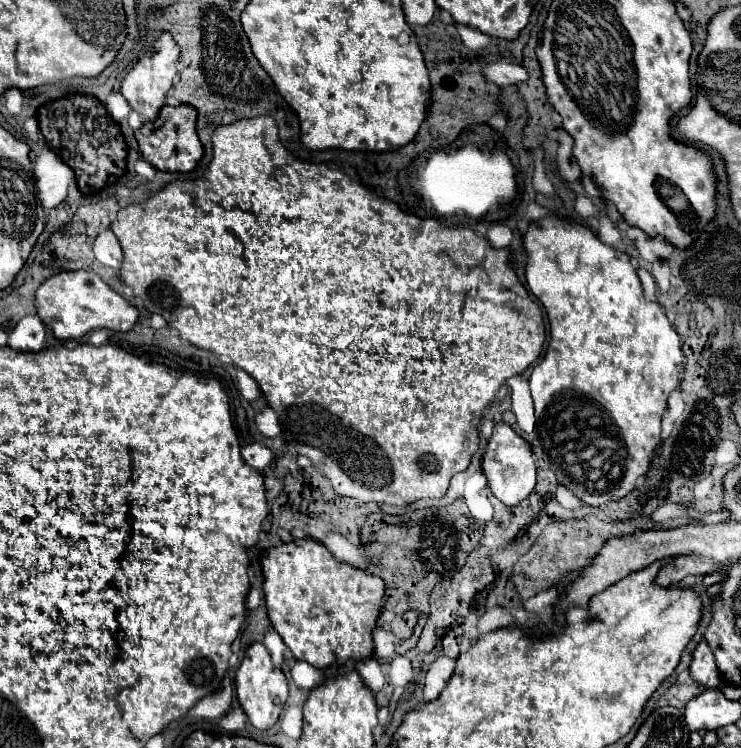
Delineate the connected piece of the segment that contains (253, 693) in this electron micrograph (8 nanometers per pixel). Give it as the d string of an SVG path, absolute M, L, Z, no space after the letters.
M252 644L236 672L236 696L238 702L244 710L244 714L248 716L250 724L258 730L268 730L276 724L282 708L286 706L288 700L288 682L286 676L282 674L282 670L274 668L272 660L270 660L270 652L266 650L264 644Z

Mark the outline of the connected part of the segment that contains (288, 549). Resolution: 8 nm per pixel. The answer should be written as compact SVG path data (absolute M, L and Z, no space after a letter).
M306 538L272 548L262 558L264 570L264 598L272 628L282 636L296 660L304 660L314 668L342 666L348 660L368 660L374 656L372 632L382 612L384 582L364 570L356 570L344 562L338 562L324 544Z

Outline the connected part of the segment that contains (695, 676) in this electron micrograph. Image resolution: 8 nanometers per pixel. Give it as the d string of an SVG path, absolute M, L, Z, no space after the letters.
M702 640L694 652L692 664L690 664L690 676L696 684L714 690L720 686L720 674L716 668L716 660L706 644L706 640Z

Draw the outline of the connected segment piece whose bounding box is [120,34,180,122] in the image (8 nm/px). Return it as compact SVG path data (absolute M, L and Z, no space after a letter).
M162 34L162 38L154 44L154 48L146 56L142 56L142 60L138 60L138 64L124 78L120 92L130 102L130 106L144 118L144 122L156 120L156 116L160 114L160 108L166 104L166 92L174 84L178 58L180 58L180 48L172 40L172 36Z

